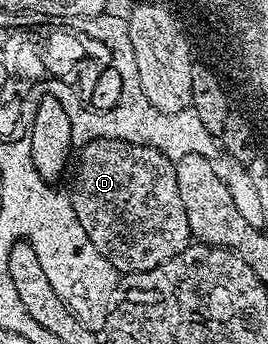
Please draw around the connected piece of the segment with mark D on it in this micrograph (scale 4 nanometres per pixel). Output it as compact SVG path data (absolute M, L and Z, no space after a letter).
M93 137L86 140L80 146L80 149L81 154L78 157L76 154L75 157L77 174L73 177L73 189L71 188L73 210L79 219L79 223L83 223L83 231L87 231L87 239L91 243L95 243L95 251L99 251L99 255L103 255L103 259L107 259L107 263L111 263L111 267L116 269L118 274L124 275L127 273L138 273L139 271L151 271L151 267L159 267L159 263L167 263L167 259L179 255L191 244L191 234L189 232L189 224L187 223L187 207L183 207L183 195L179 195L177 166L173 159L153 146L136 145L135 143L120 141L119 139Z

